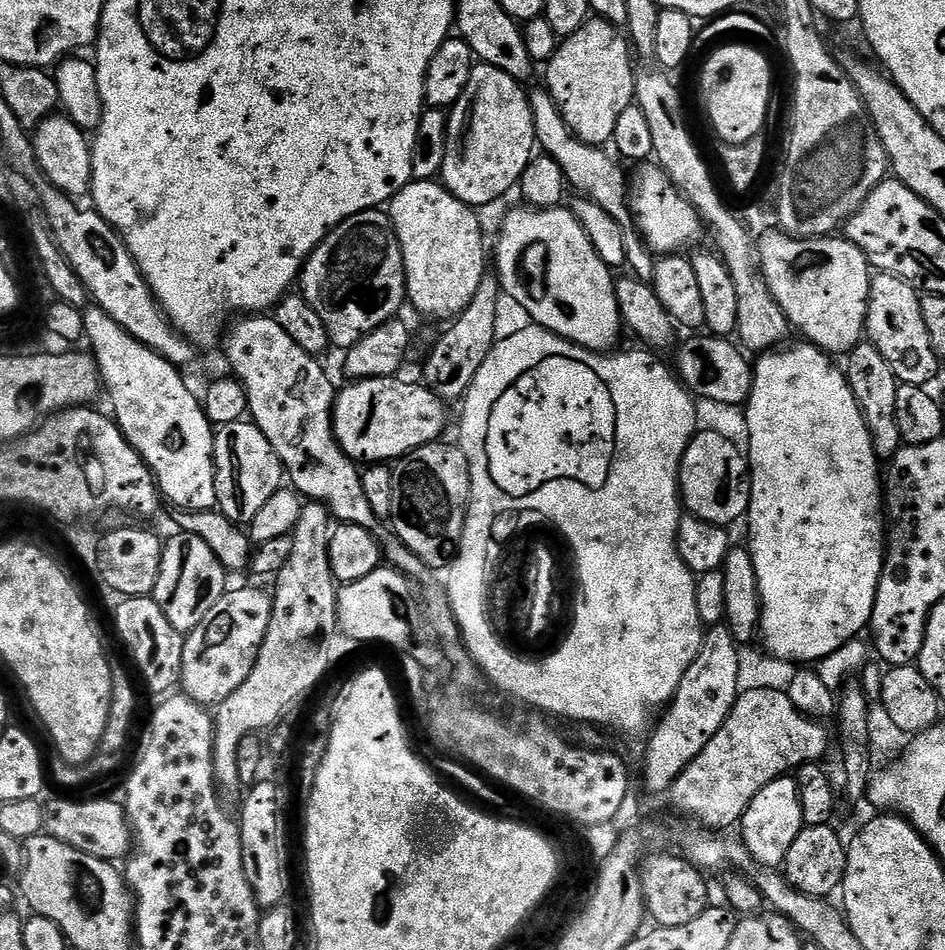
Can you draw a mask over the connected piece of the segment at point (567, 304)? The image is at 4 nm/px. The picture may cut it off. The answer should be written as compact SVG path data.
M519 206L504 220L504 225L500 228L500 237L496 240L496 267L494 272L499 277L500 287L503 295L513 300L516 304L521 304L528 311L528 316L533 325L550 330L554 335L561 336L562 339L568 340L571 344L577 344L583 348L590 349L591 352L607 353L609 350L617 347L616 339L622 333L622 321L620 311L618 310L618 298L616 297L616 280L614 279L613 269L609 268L606 262L602 260L590 242L586 230L578 222L578 218L567 207L559 208L542 208L535 209L531 206Z

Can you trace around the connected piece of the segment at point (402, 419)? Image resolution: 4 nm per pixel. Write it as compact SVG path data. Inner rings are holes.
M396 376L370 378L340 388L332 405L332 429L340 449L353 462L395 462L416 448L437 443L448 424L445 401L423 383L407 384Z

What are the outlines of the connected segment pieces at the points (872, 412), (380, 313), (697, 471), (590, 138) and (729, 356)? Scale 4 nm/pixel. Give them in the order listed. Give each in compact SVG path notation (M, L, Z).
M862 342L854 351L847 353L846 375L850 390L854 390L854 398L858 398L858 406L866 418L866 430L870 430L870 438L874 442L874 450L881 461L891 461L900 451L902 441L898 430L898 390L894 370L890 370L890 362L882 358L878 346L870 342Z
M383 211L360 212L357 216L346 218L329 232L326 239L315 248L304 262L304 270L298 277L298 288L314 306L318 318L326 326L326 334L333 345L340 350L354 347L370 330L378 330L387 320L393 319L400 307L405 307L406 278L404 277L404 259L396 232L392 229L391 219L383 216Z
M697 431L686 446L680 463L680 498L687 515L697 516L711 524L732 526L735 520L743 521L748 514L752 478L748 471L747 455L732 440L727 440L720 432Z
M590 18L574 34L563 37L556 45L556 53L549 58L546 71L548 81L546 87L554 98L566 126L582 142L604 146L609 143L614 134L614 125L622 115L622 110L631 106L636 98L636 72L632 68L633 53L630 51L630 41L617 25L609 20Z
M692 334L688 341L677 347L675 371L685 388L693 397L701 401L709 400L712 404L747 405L748 396L752 393L753 365L748 364L749 357L731 339L711 334Z

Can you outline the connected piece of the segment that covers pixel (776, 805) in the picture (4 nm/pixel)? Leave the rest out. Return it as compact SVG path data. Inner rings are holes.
M791 775L780 776L774 782L770 782L750 802L750 806L744 812L744 817L739 822L739 839L748 848L753 861L764 870L776 870L781 867L790 851L790 845L794 838L805 828L802 818L802 802L798 798L798 786Z

